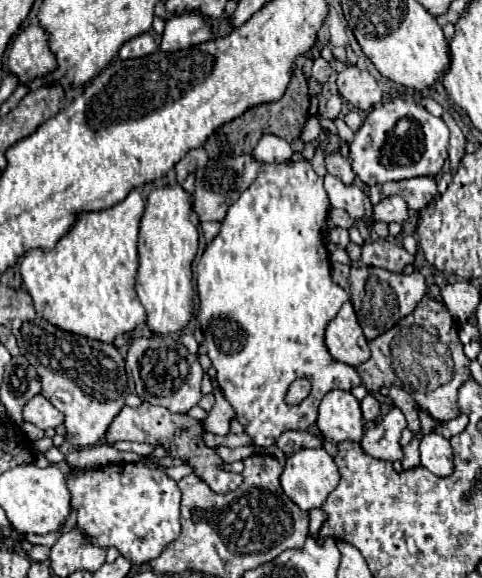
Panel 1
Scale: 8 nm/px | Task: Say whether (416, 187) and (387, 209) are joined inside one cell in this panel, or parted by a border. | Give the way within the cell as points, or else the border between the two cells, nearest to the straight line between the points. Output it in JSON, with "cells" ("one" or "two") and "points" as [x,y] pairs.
{"cells":"two","points":[[371,206],[378,204],[378,202],[381,202],[388,196],[396,195],[401,196],[406,201],[411,212]]}

